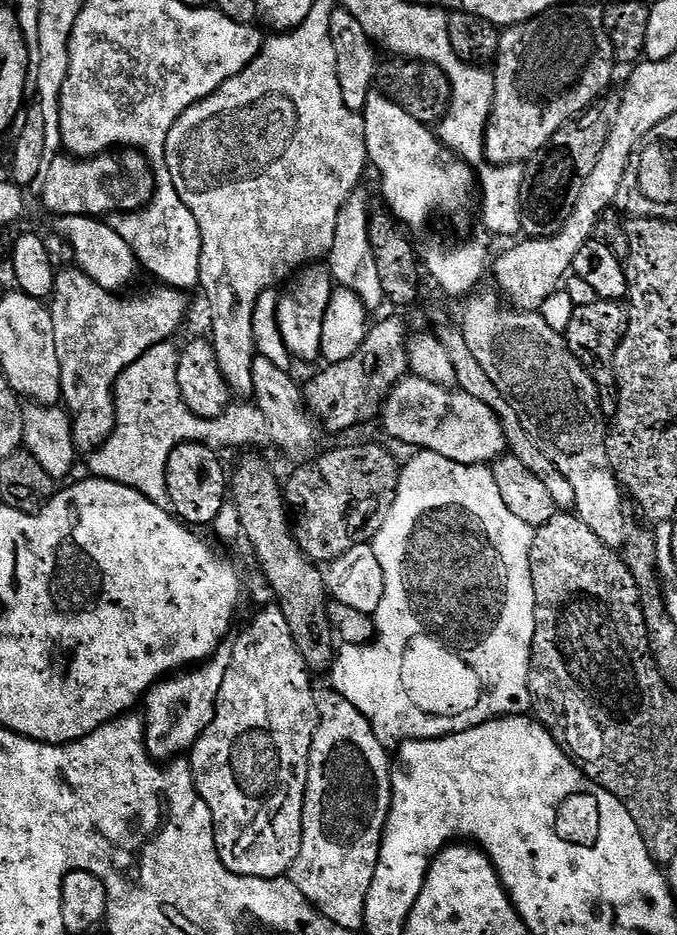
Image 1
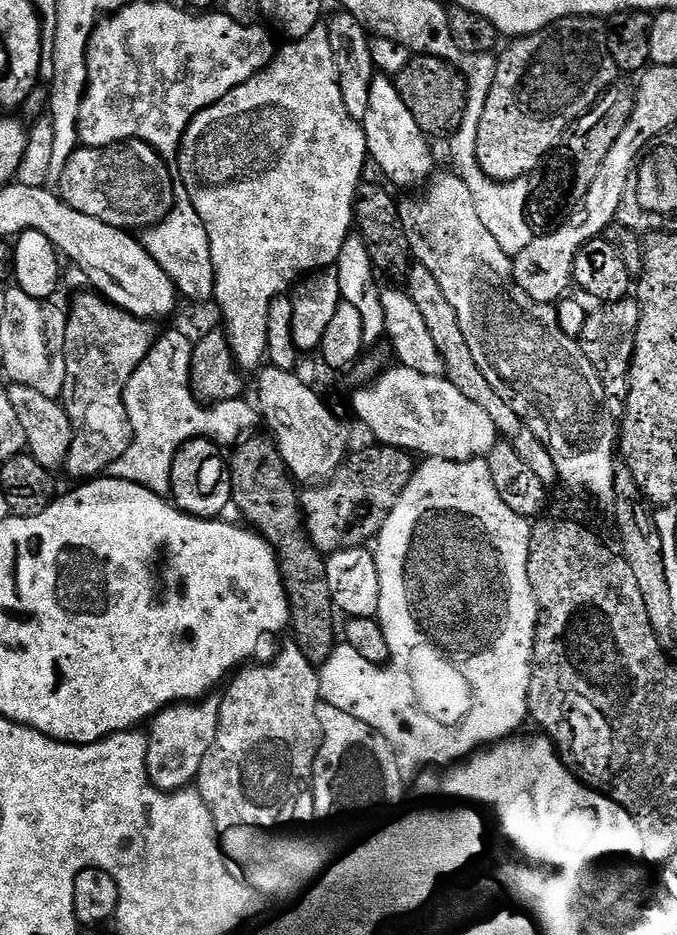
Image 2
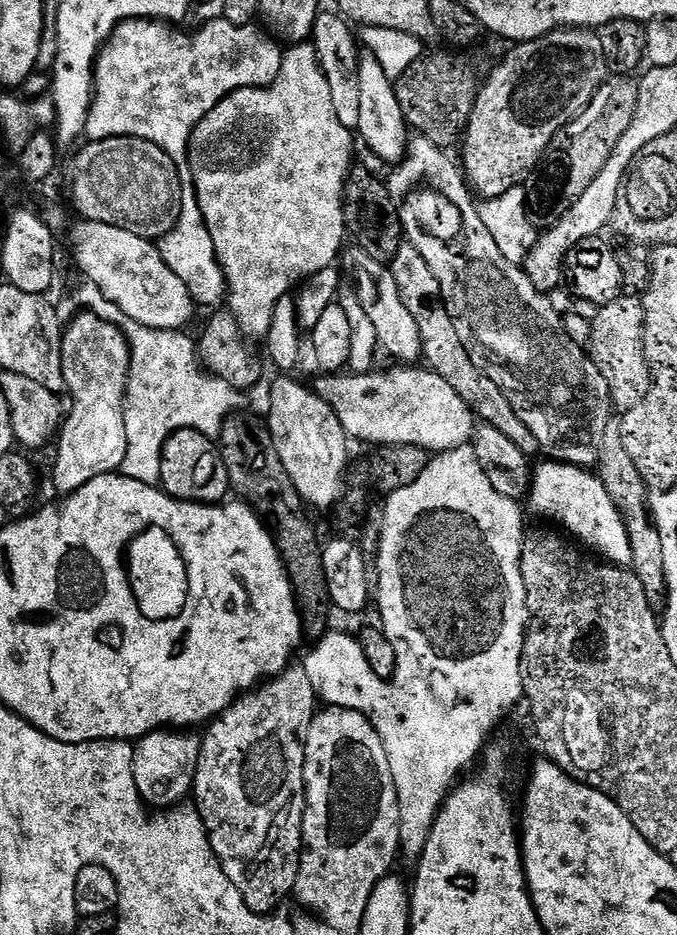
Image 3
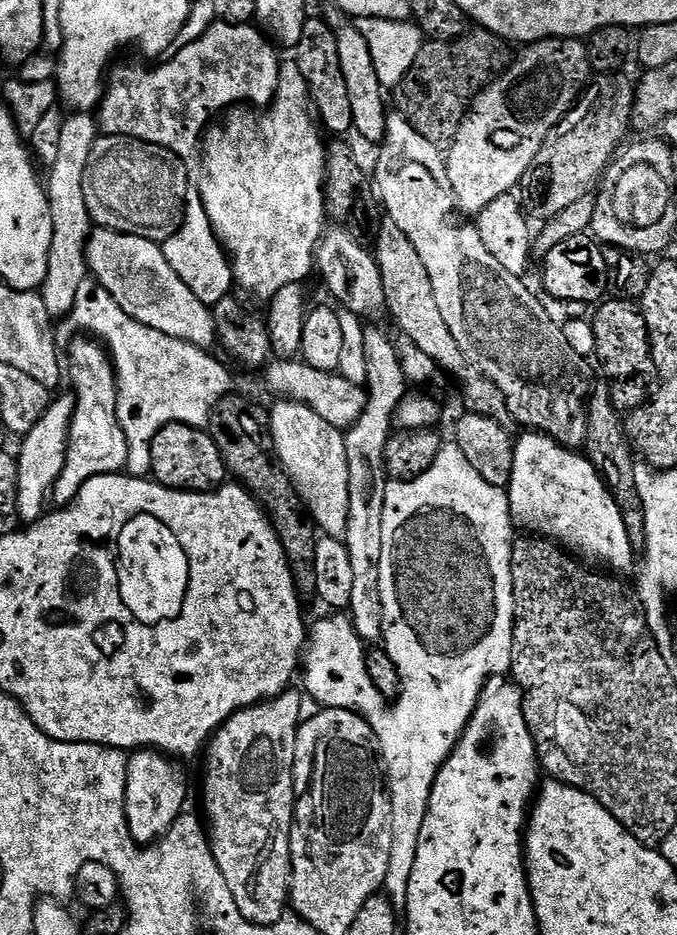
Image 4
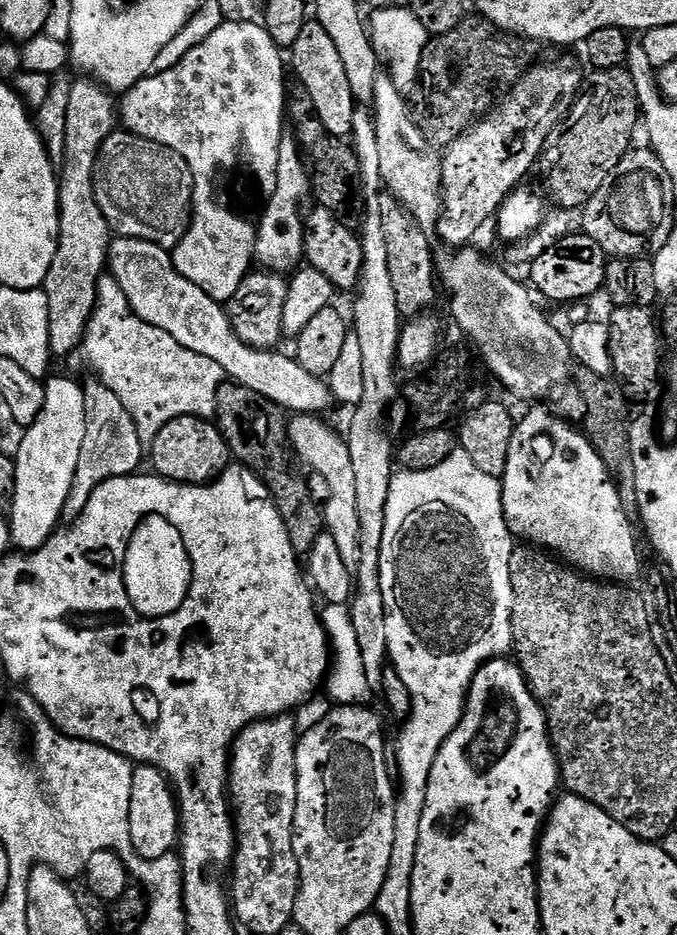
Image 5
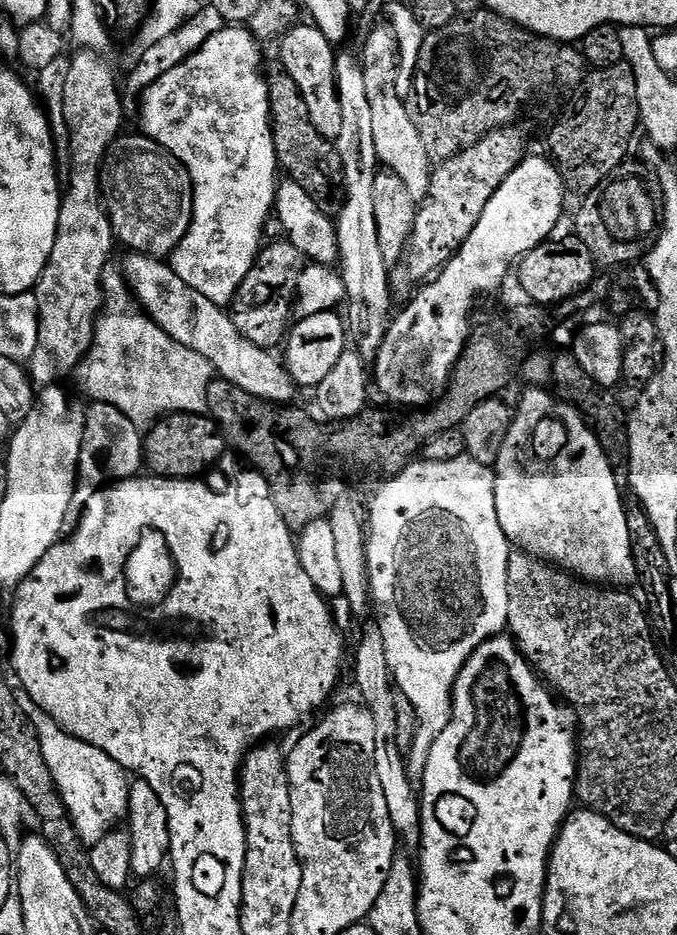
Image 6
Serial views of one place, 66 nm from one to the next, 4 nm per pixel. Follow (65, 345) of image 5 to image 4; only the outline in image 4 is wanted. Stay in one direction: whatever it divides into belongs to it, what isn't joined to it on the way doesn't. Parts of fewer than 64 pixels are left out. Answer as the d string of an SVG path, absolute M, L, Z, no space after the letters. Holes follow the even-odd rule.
M73 113L62 126L56 146L56 158L48 177L52 221L56 224L56 242L52 246L52 261L42 295L57 313L68 312L76 304L84 283L90 280L88 250L94 231L94 219L85 182L90 167L93 146L100 136L97 119L91 113Z

